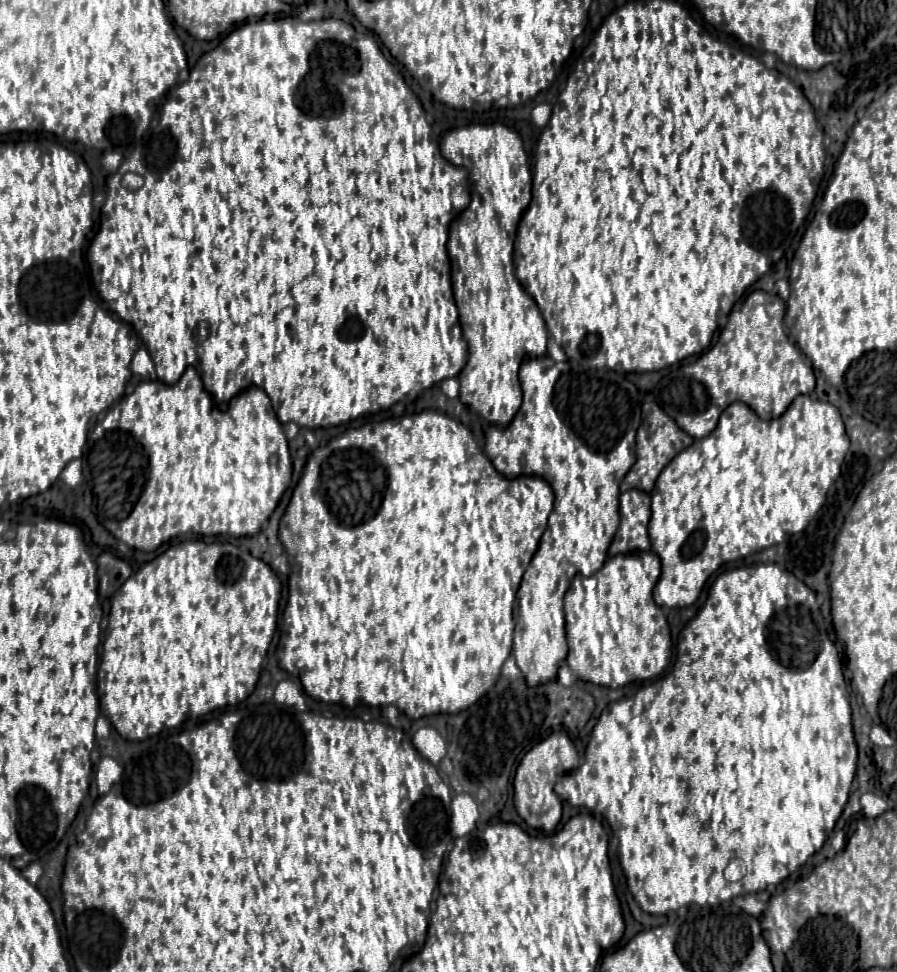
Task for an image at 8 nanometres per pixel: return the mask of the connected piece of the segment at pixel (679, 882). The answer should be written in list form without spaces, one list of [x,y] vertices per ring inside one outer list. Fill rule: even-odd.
[[[760,563],[724,570],[714,580],[712,588],[708,590],[706,604],[681,632],[672,670],[652,684],[642,686],[634,696],[610,702],[602,710],[602,716],[590,734],[582,766],[566,776],[560,776],[554,790],[572,806],[590,808],[608,820],[620,842],[620,864],[634,900],[644,912],[668,914],[670,910],[678,910],[686,904],[720,904],[736,896],[756,893],[796,872],[814,852],[824,846],[828,832],[832,832],[836,820],[840,818],[856,776],[856,760],[858,750],[852,728],[850,692],[842,674],[836,646],[828,640],[826,628],[820,622],[816,596],[792,572],[775,563]]]

